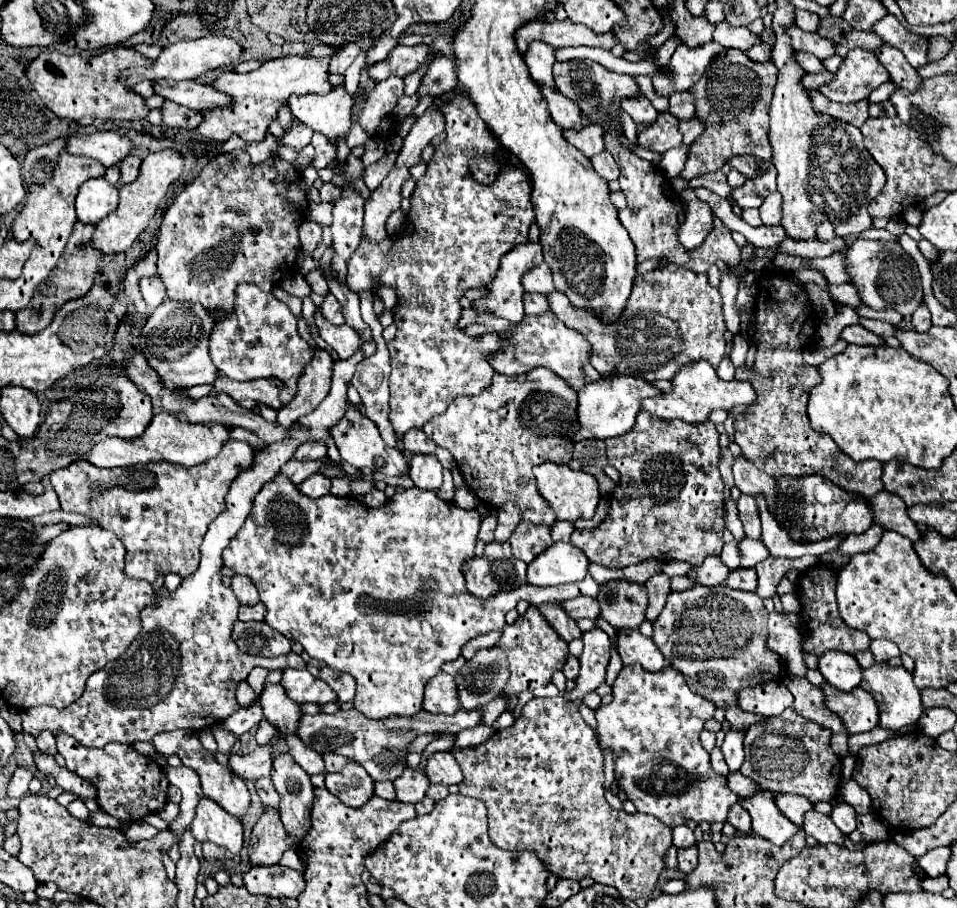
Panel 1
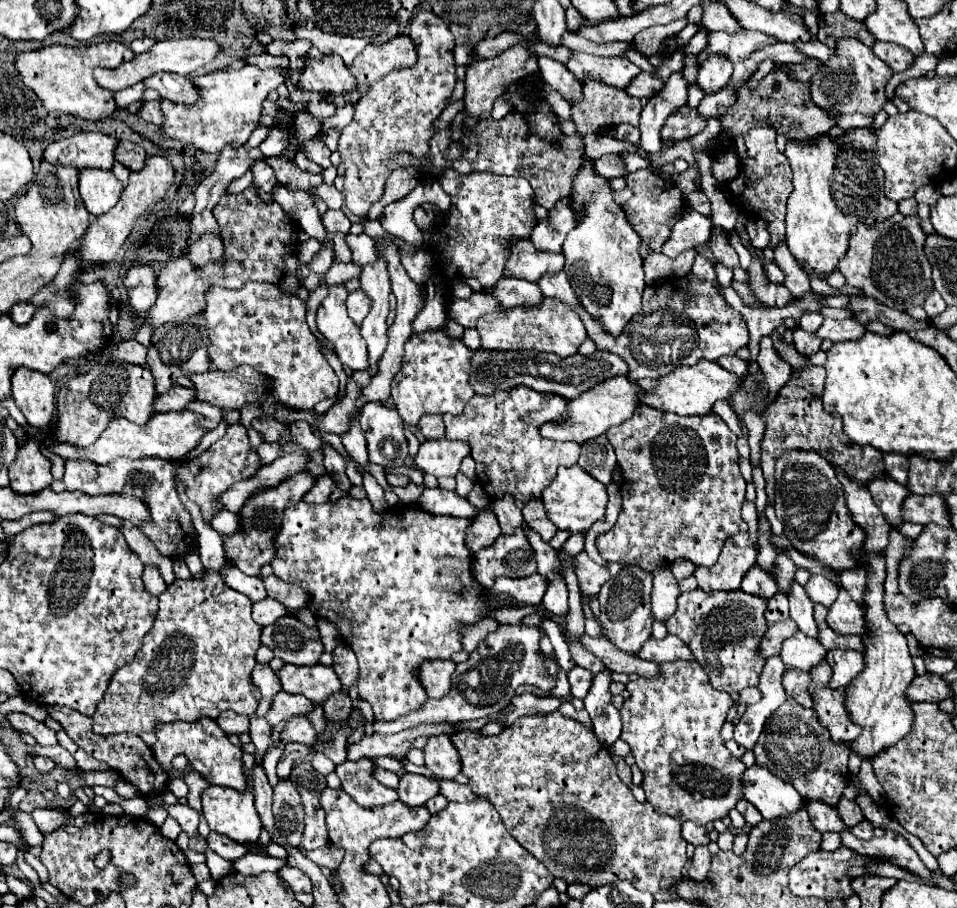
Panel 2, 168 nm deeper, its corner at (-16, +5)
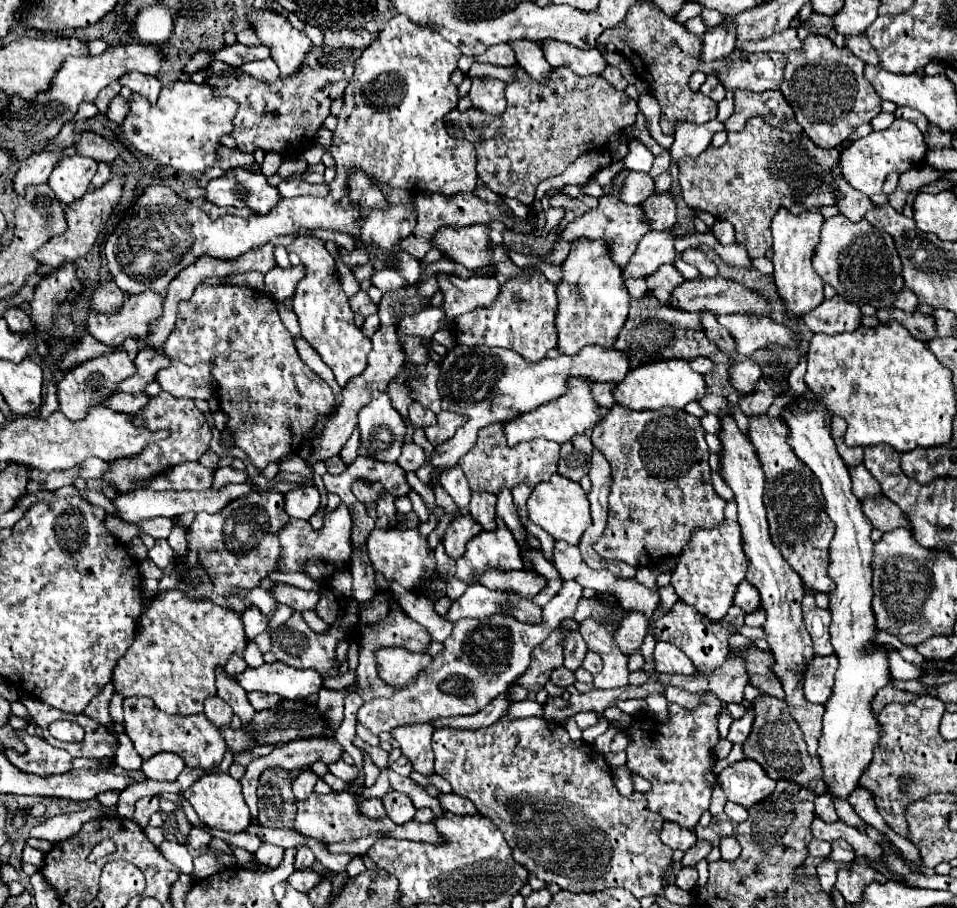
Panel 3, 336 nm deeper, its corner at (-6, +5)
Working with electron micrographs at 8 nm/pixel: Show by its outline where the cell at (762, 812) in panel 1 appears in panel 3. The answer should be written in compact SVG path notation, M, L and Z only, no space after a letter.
M740 760L730 764L718 774L718 780L726 798L744 808L752 808L758 804L758 800L770 796L776 784L754 760Z

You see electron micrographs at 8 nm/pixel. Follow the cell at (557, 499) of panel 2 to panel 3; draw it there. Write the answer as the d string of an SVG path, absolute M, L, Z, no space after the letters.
M558 472L550 476L548 482L542 482L532 490L528 498L528 518L552 534L554 540L566 540L568 544L578 544L582 532L592 524L586 492L578 482L564 480Z

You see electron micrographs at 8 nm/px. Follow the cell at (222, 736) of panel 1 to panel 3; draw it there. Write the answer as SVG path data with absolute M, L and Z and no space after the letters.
M212 696L212 698L208 698L204 702L204 714L220 730L226 728L226 726L230 726L232 716L234 716L232 714L232 708L220 696Z

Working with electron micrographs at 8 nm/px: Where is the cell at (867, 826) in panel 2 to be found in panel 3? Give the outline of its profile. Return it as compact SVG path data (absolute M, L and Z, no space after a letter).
M834 840L832 842L830 860L836 860L836 862L852 862L854 860L854 848L850 848L850 844L846 844L846 840Z

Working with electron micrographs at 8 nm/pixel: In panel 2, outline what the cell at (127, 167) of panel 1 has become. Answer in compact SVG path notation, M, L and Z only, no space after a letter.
M118 140L114 156L120 164L130 168L132 172L140 170L144 166L144 160L146 160L146 152L142 150L142 146L138 146L134 142L122 142L122 140Z

